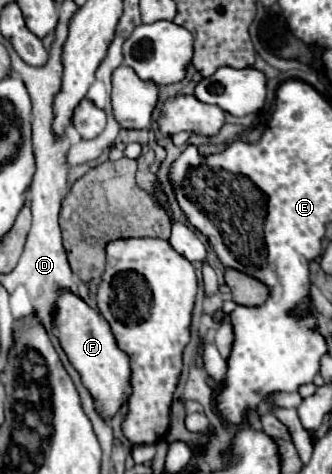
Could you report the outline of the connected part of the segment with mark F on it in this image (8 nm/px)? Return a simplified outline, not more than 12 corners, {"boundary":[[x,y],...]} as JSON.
{"boundary":[[68,288],[54,330],[100,418],[132,394],[130,358]]}

